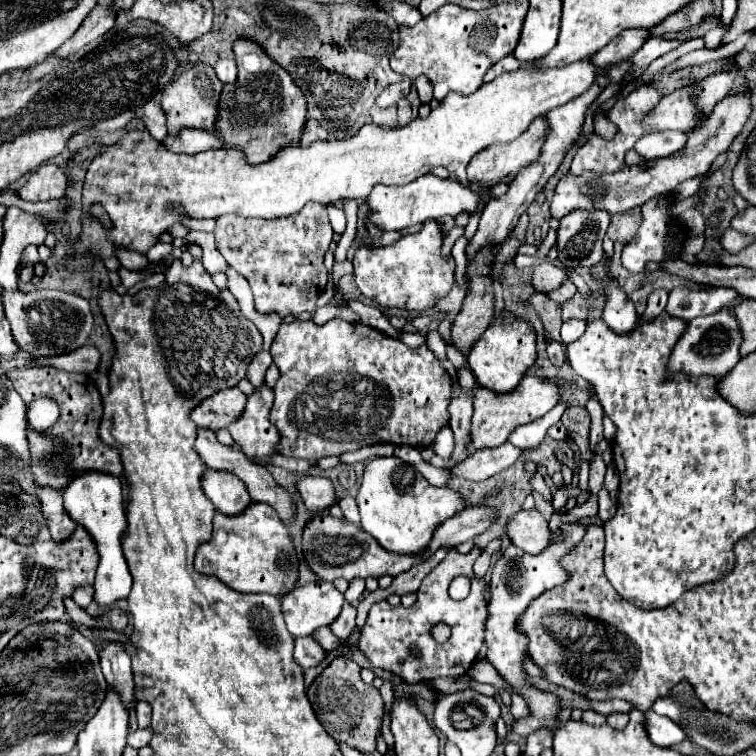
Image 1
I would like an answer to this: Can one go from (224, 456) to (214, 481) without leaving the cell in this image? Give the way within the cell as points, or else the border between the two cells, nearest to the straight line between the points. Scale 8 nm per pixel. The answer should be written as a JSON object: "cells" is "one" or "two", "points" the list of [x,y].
{"cells":"two","points":[[208,469],[234,474],[237,478],[239,478],[239,480],[241,480],[241,482],[245,483],[245,486],[249,491],[252,503]]}

